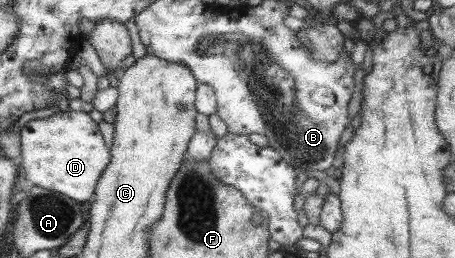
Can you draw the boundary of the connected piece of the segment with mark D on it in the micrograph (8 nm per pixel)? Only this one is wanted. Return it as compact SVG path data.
M59 111L51 117L31 119L20 130L19 166L25 180L33 187L63 194L74 202L83 203L95 195L101 170L109 164L109 150L103 136L97 132L97 124L86 112Z

